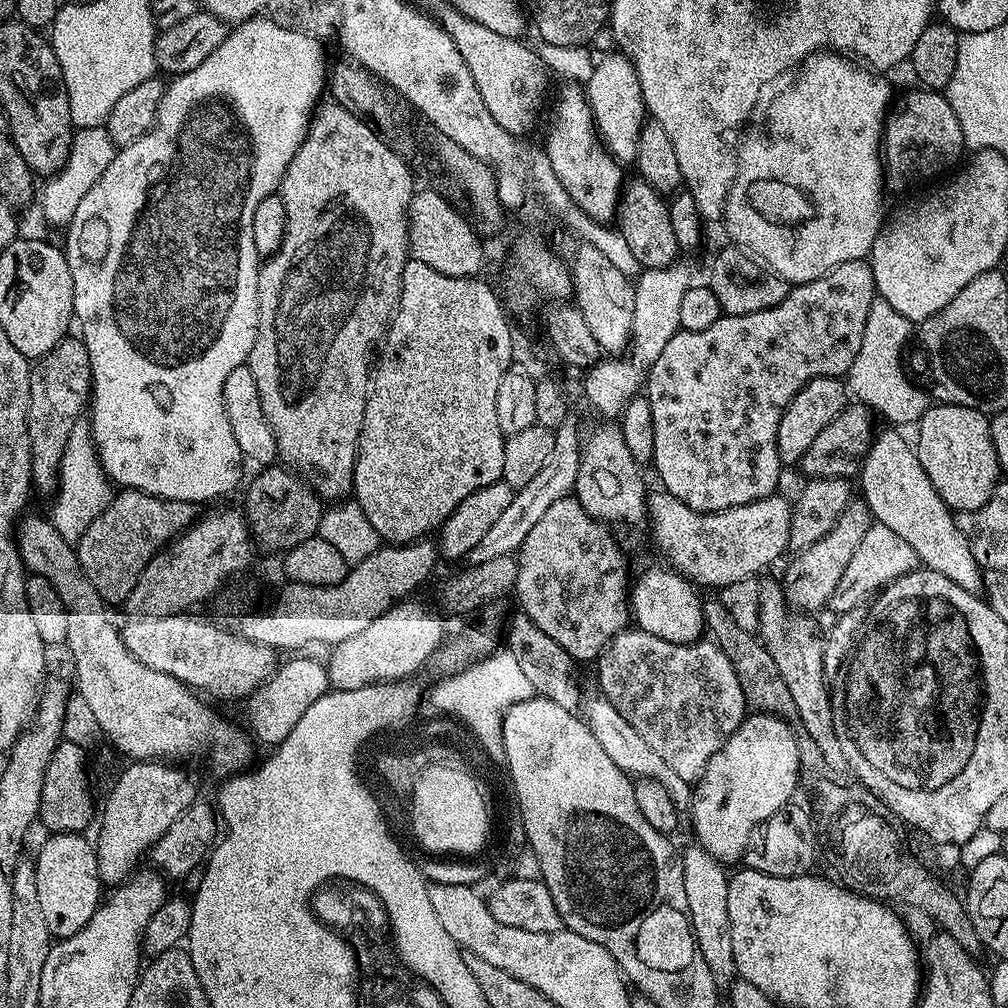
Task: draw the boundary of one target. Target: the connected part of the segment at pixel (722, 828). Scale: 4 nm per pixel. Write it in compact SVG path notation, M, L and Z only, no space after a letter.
M771 714L749 715L740 728L719 748L704 767L704 773L695 781L692 794L692 828L696 831L699 847L725 866L731 866L735 860L743 857L752 831L759 828L779 808L786 807L796 792L796 779L802 776L800 771L800 742L797 733L792 733L793 725L789 721Z

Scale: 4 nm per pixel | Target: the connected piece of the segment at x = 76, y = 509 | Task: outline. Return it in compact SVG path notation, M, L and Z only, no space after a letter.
M84 422L76 424L61 460L59 487L54 492L56 496L55 528L70 545L79 544L90 522L94 522L94 518L98 518L98 514L102 514L102 510L108 508L113 495L114 488L100 464L91 427Z

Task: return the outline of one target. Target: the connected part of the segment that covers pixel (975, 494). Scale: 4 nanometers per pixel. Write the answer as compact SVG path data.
M936 402L922 414L914 432L918 462L922 462L922 470L926 470L926 478L930 478L942 502L956 514L986 506L1001 479L989 417L966 406Z

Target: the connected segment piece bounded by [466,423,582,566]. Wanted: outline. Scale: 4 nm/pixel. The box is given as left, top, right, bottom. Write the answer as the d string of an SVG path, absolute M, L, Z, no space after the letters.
M566 423L555 429L554 454L550 454L546 466L542 466L542 470L538 470L538 474L534 474L534 478L530 478L526 486L515 489L510 506L506 506L505 512L495 520L494 526L486 530L482 542L478 542L474 550L470 550L466 557L469 565L479 566L490 562L490 558L513 555L522 546L522 542L526 542L526 534L530 534L530 529L536 523L542 522L542 514L546 514L546 510L550 510L554 502L575 489L582 451L582 432L580 436L579 430L572 427L571 423Z

